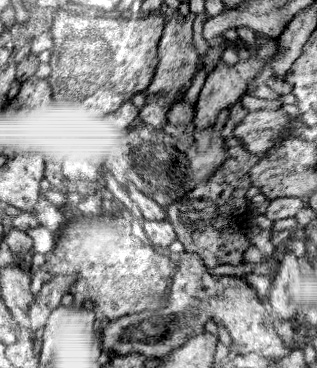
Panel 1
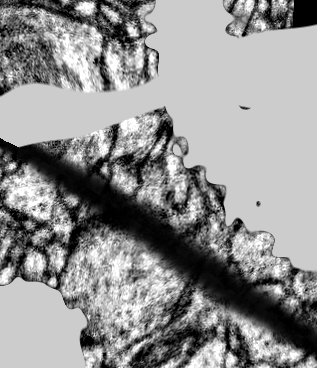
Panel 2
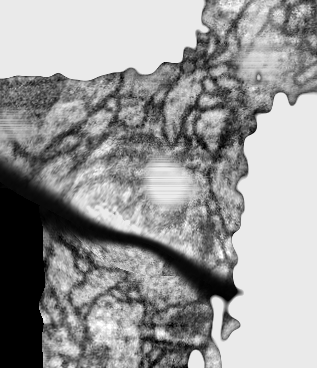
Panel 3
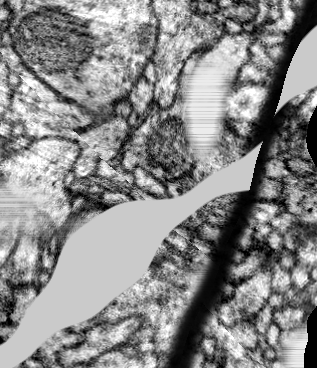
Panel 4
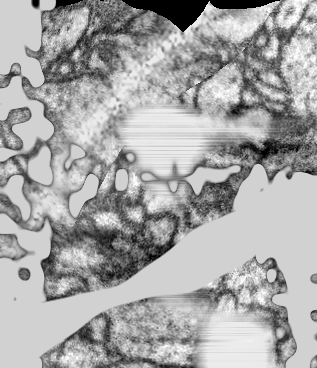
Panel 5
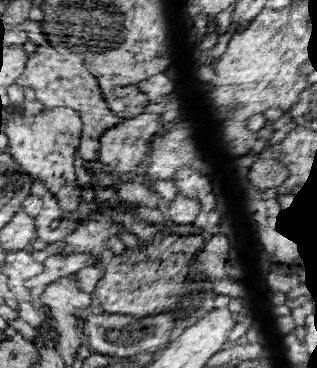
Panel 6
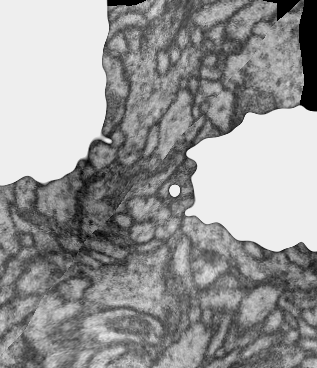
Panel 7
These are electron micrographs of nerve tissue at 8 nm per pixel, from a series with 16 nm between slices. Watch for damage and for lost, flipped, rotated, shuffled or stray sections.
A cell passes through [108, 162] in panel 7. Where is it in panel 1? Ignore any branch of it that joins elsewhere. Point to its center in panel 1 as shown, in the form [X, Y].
[121, 119]

